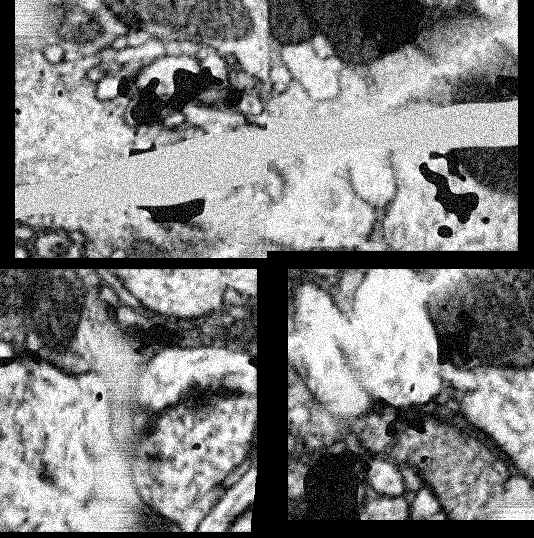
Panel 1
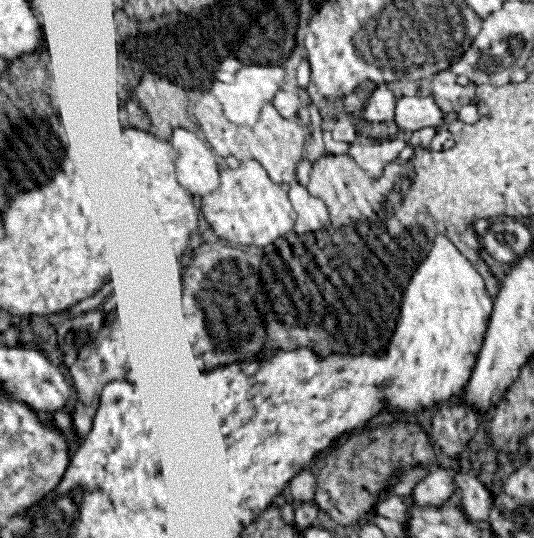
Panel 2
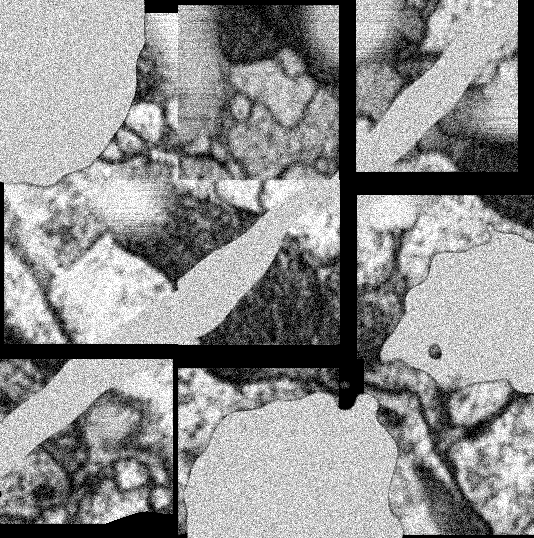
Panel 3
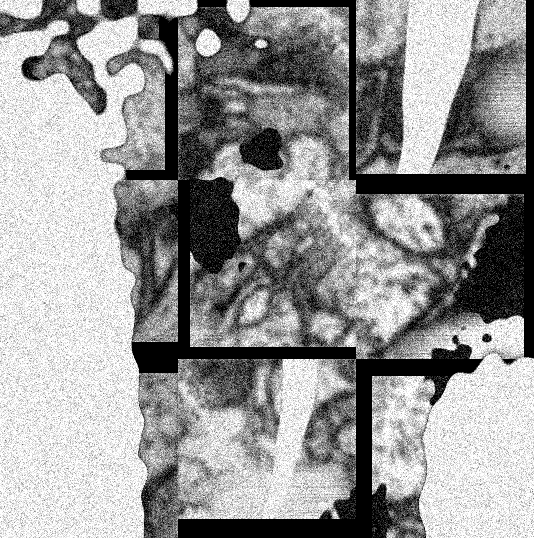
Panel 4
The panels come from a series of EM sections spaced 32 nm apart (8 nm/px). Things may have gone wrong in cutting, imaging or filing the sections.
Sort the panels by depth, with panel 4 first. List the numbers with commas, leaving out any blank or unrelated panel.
4, 3, 2, 1

